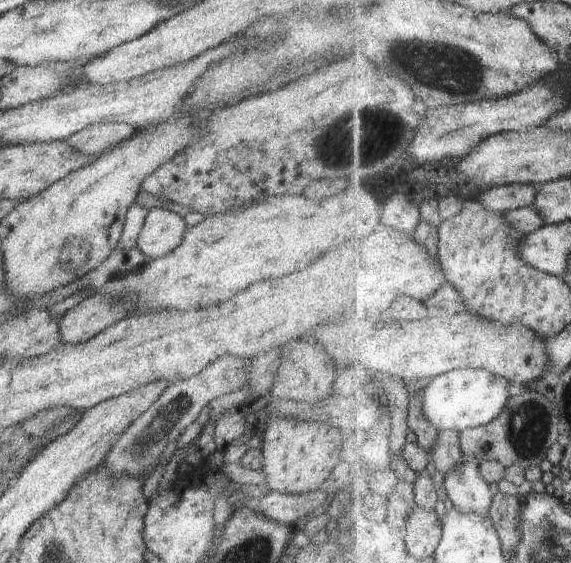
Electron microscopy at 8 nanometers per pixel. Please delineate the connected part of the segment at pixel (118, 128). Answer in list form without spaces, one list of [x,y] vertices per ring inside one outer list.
[[[122,123],[92,124],[67,138],[67,142],[70,148],[78,150],[80,154],[94,156],[132,136],[137,130]]]

